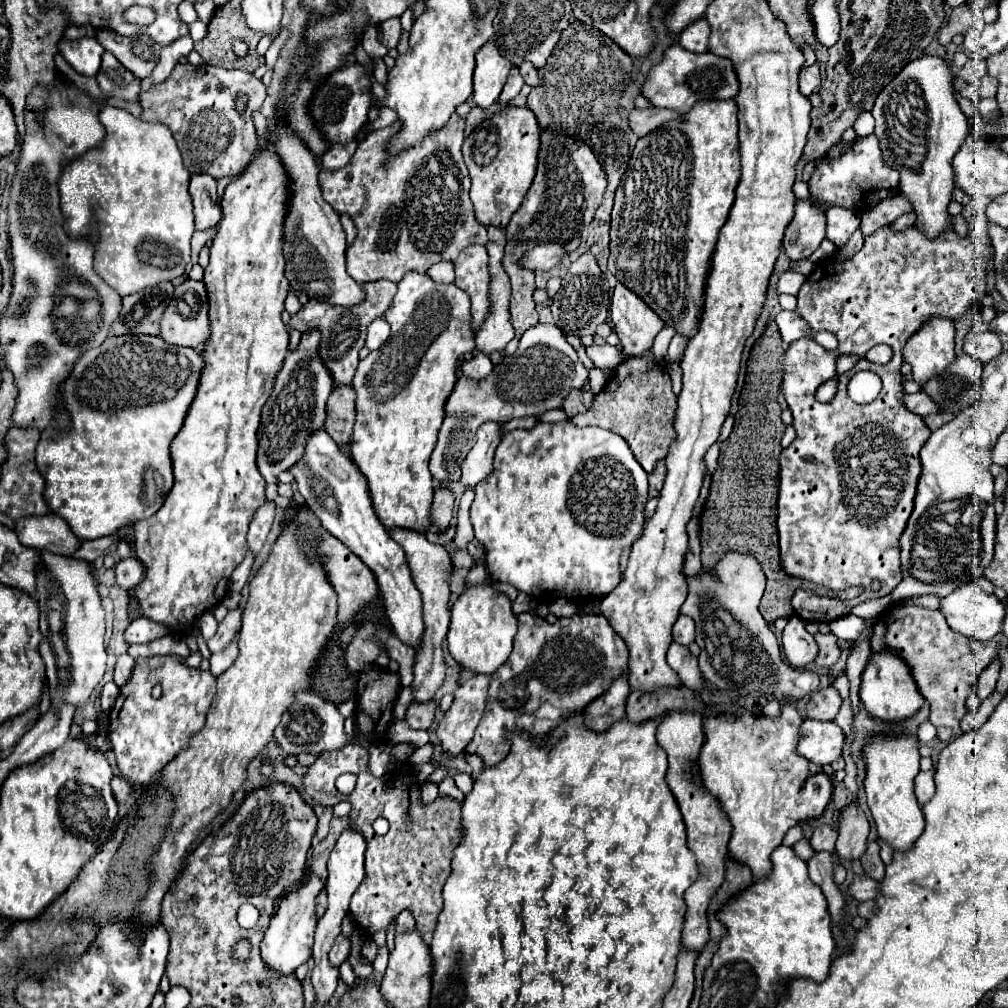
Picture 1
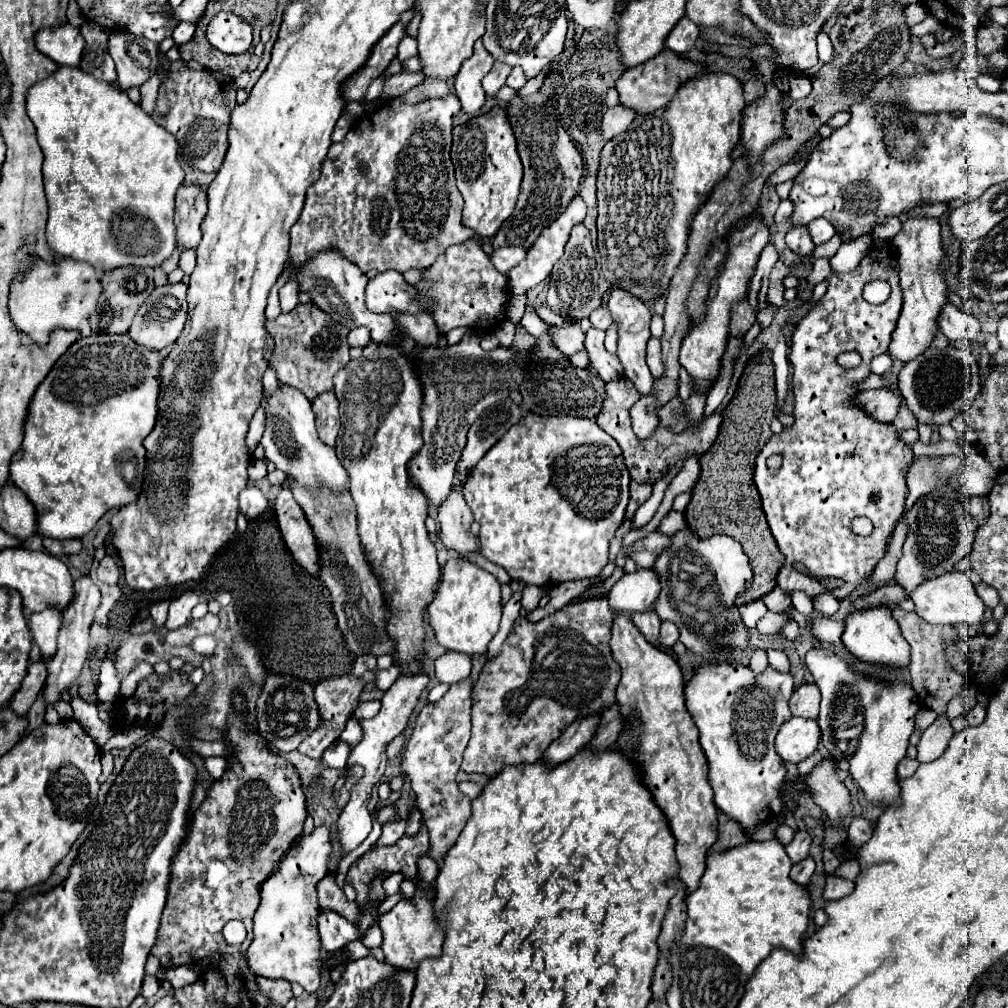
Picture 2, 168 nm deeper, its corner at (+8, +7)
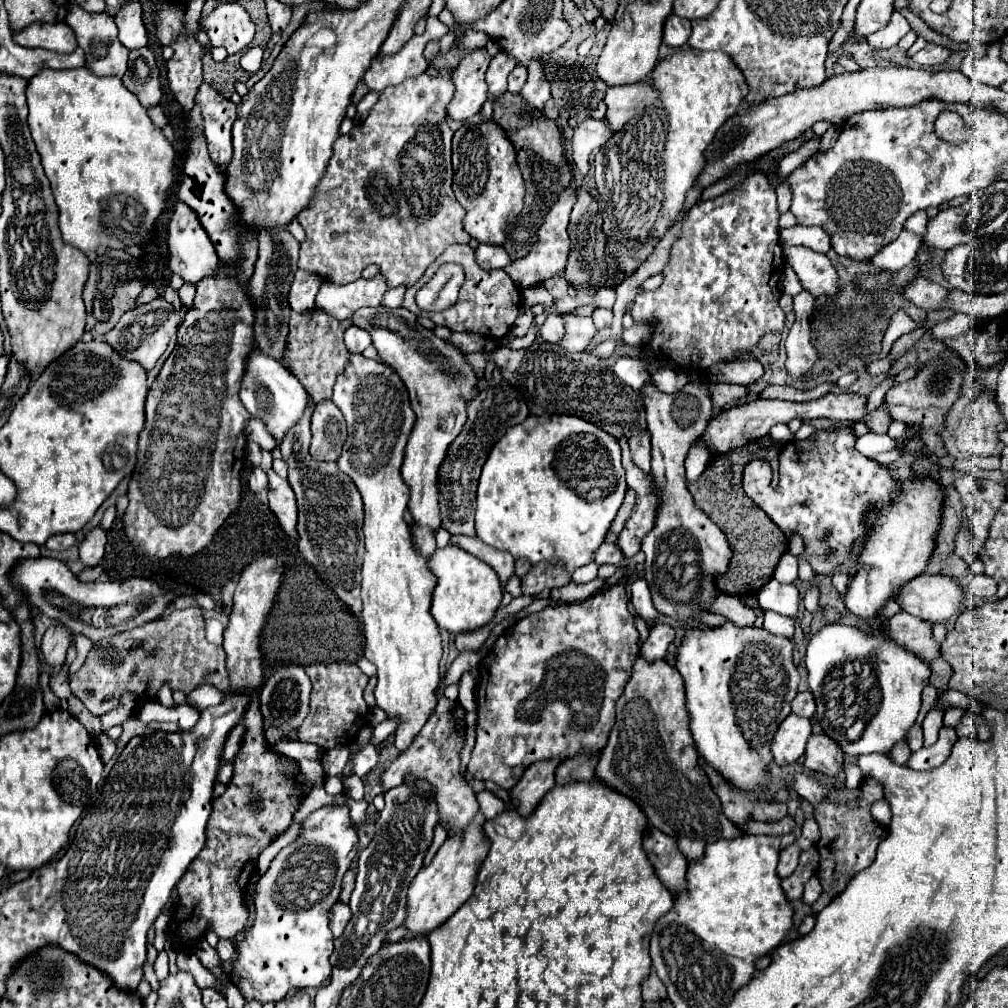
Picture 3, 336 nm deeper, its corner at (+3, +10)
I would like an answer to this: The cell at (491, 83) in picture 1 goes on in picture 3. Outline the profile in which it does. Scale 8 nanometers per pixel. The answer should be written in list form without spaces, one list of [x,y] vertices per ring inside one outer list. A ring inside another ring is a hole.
[[[481,48],[469,52],[453,72],[455,96],[447,106],[447,116],[451,120],[467,120],[475,116],[483,102],[487,100],[485,72],[489,68],[491,56]]]

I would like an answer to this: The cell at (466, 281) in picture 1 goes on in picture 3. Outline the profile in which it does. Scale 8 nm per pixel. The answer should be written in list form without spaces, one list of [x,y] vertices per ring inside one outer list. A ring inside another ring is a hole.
[[[453,244],[453,246],[449,246],[449,248],[437,258],[437,262],[433,262],[433,264],[427,268],[425,276],[423,276],[417,284],[413,284],[413,286],[407,288],[401,306],[407,308],[407,310],[413,310],[415,314],[425,314],[425,316],[429,316],[437,326],[445,326],[445,328],[449,328],[451,332],[473,332],[473,334],[481,334],[481,336],[503,338],[503,336],[511,330],[515,318],[519,316],[521,292],[519,292],[519,288],[513,284],[513,280],[505,274],[505,270],[481,270],[481,268],[477,268],[477,264],[473,262],[473,248],[469,248],[467,244]],[[447,262],[459,262],[459,264],[465,266],[465,282],[463,282],[461,290],[459,290],[459,300],[457,300],[457,304],[453,304],[451,308],[447,308],[447,310],[443,310],[443,312],[439,312],[439,314],[425,314],[425,312],[421,312],[419,306],[415,304],[415,294],[417,294],[417,290],[435,274],[435,270],[437,270],[441,264],[447,264]]]

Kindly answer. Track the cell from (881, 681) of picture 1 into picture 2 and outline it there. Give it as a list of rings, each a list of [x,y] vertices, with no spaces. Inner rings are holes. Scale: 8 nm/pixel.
[[[876,607],[868,611],[854,611],[846,617],[846,627],[842,641],[846,649],[862,663],[890,667],[890,669],[904,669],[910,661],[910,647],[908,641],[902,637],[898,623],[892,619],[888,607]]]

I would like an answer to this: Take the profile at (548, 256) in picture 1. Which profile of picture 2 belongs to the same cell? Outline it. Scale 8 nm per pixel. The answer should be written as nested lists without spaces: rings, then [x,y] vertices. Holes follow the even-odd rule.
[[[506,245],[506,247],[500,247],[492,253],[492,263],[494,267],[500,271],[500,273],[508,273],[510,269],[514,269],[522,259],[526,259],[526,249],[524,247],[512,247],[512,245]]]

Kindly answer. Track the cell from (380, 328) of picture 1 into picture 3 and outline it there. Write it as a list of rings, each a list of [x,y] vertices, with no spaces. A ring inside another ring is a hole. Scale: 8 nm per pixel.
[[[349,326],[345,332],[345,346],[351,354],[361,354],[371,344],[371,336],[367,330],[359,326]]]

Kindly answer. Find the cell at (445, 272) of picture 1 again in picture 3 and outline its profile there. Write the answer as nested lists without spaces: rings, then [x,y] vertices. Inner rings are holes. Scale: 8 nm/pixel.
[[[391,288],[391,290],[387,290],[383,300],[381,300],[381,306],[397,308],[403,302],[403,294],[405,294],[405,288]]]

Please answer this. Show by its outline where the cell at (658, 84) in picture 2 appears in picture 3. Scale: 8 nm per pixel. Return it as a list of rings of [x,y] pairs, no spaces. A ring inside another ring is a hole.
[[[651,82],[621,86],[621,88],[609,88],[603,102],[607,104],[607,112],[603,120],[607,122],[611,132],[617,132],[625,126],[627,120],[631,120],[635,114],[643,112],[645,106],[653,104],[657,100],[657,92],[651,86]]]

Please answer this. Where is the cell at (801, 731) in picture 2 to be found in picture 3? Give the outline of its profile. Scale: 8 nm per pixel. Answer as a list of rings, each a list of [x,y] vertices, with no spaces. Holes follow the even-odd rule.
[[[789,714],[773,736],[771,742],[773,762],[777,766],[787,766],[797,762],[797,758],[803,756],[805,752],[805,744],[809,736],[811,736],[811,722],[807,718]]]

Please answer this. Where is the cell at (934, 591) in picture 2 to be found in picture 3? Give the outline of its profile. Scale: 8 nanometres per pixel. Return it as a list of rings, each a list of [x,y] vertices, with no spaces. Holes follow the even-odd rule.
[[[919,574],[913,580],[909,580],[909,584],[905,582],[901,586],[901,590],[895,594],[897,604],[905,612],[909,612],[917,618],[923,618],[927,622],[943,622],[943,620],[951,618],[955,612],[959,612],[959,604],[963,598],[965,598],[965,594],[963,594],[961,586],[953,578],[943,576],[943,574]]]

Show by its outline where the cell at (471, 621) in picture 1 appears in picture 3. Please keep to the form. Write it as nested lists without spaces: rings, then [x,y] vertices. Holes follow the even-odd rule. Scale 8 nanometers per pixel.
[[[453,544],[445,548],[437,548],[427,564],[437,578],[437,586],[433,590],[433,600],[431,600],[431,614],[439,624],[439,628],[459,634],[459,632],[481,628],[493,620],[495,610],[499,608],[503,596],[503,588],[493,568],[481,564],[481,560],[469,556],[469,552]]]

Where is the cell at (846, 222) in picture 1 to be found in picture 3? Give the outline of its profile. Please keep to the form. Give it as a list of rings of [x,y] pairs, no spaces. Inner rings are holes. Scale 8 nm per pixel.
[[[795,226],[781,230],[781,246],[805,246],[815,252],[827,254],[831,244],[829,244],[829,234],[823,228],[817,226]]]

